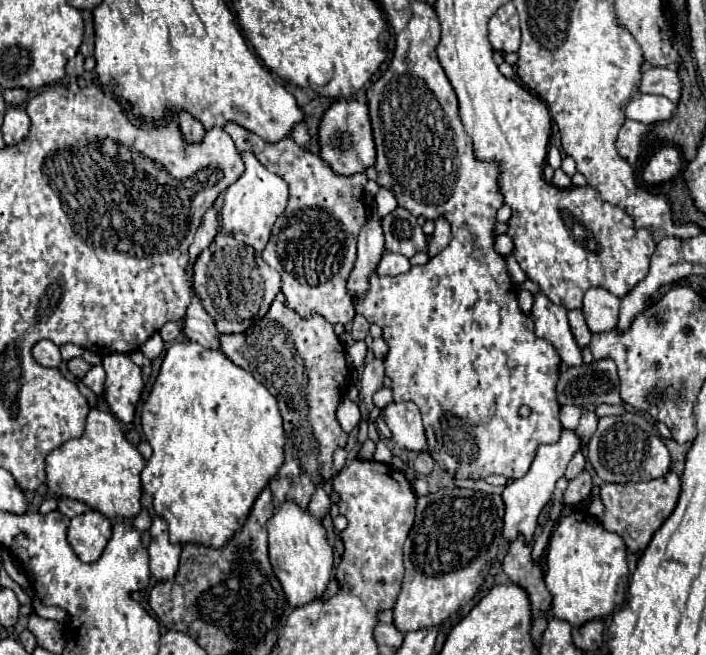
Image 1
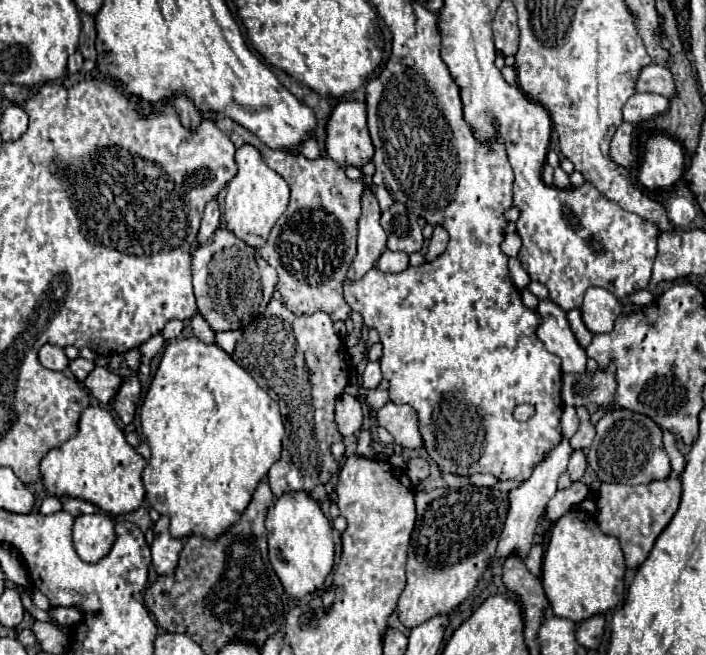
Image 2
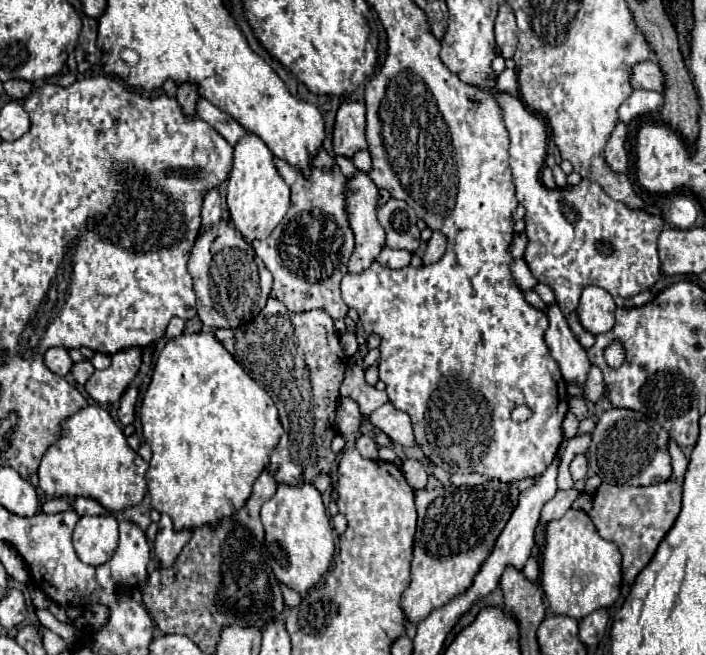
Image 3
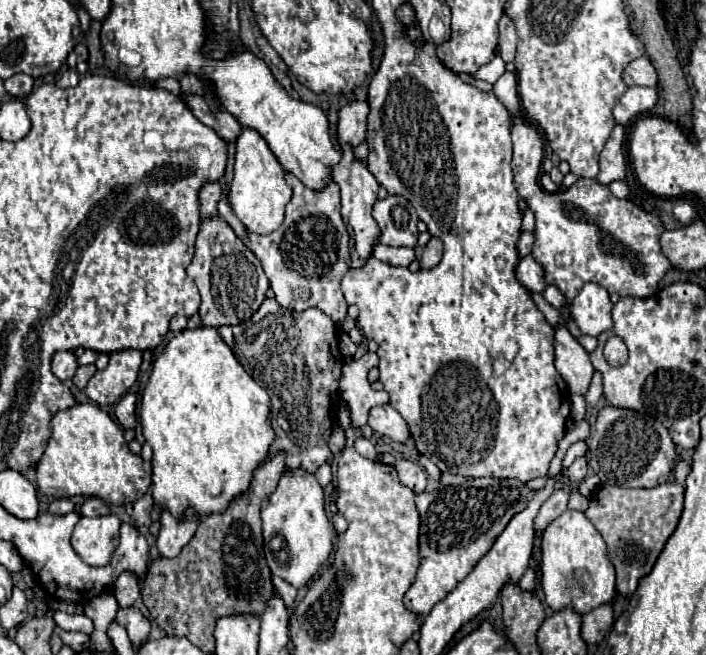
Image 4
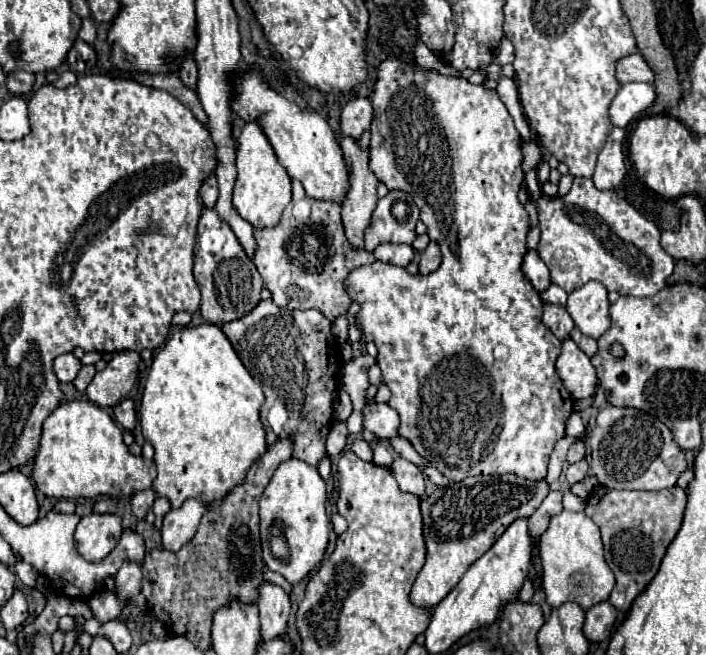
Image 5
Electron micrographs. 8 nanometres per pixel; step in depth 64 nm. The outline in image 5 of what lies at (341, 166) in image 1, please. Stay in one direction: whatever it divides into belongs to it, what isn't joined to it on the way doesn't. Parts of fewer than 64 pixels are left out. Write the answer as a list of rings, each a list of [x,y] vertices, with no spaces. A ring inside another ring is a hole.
[[[368,98],[350,100],[340,114],[342,136],[360,140],[360,136],[370,128],[372,122],[372,102]]]

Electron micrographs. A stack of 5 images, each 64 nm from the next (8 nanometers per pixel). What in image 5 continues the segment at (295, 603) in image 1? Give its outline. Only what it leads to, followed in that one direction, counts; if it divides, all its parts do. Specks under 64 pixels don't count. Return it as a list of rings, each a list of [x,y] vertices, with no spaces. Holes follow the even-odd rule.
[[[296,458],[282,462],[260,498],[260,538],[266,566],[282,574],[290,584],[298,584],[322,562],[330,530],[332,526],[326,516],[326,484],[318,470]]]

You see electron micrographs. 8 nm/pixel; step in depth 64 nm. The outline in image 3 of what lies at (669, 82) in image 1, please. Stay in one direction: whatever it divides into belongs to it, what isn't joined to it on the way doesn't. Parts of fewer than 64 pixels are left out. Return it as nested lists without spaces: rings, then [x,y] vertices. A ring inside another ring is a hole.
[[[652,60],[640,62],[634,72],[632,72],[632,88],[634,90],[654,90],[654,92],[664,92],[666,88],[666,78],[664,72],[660,70],[658,64],[654,64]]]

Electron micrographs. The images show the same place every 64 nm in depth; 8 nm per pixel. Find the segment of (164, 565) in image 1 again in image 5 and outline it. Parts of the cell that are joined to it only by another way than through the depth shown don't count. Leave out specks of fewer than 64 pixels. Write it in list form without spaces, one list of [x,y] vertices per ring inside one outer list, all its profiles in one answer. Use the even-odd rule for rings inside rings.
[[[186,500],[182,508],[170,510],[162,524],[162,548],[178,552],[186,542],[190,542],[206,510],[208,506],[200,504],[198,500]]]

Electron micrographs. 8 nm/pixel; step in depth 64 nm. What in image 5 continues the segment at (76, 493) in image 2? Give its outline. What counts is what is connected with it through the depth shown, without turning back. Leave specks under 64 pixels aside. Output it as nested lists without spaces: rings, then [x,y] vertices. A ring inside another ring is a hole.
[[[64,402],[60,404],[44,422],[44,432],[40,440],[40,450],[34,460],[32,478],[40,492],[50,498],[124,498],[134,496],[140,490],[148,490],[156,478],[156,466],[152,460],[130,454],[128,446],[122,440],[122,430],[114,420],[92,402]]]

